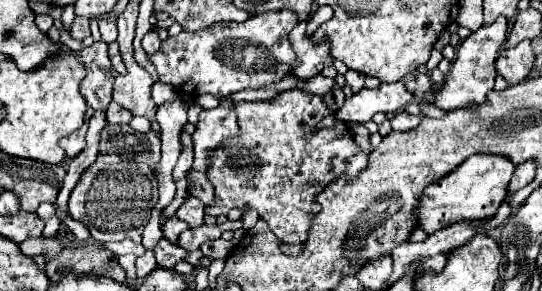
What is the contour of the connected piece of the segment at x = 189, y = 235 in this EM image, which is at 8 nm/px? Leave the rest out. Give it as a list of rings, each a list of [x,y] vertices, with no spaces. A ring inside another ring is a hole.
[[[227,220],[225,223],[219,225],[207,226],[205,224],[201,225],[198,228],[189,228],[179,236],[179,246],[185,248],[185,250],[197,250],[205,239],[217,239],[221,238],[221,234],[224,231],[232,230],[235,231],[237,228],[242,227],[242,220],[237,221]]]

